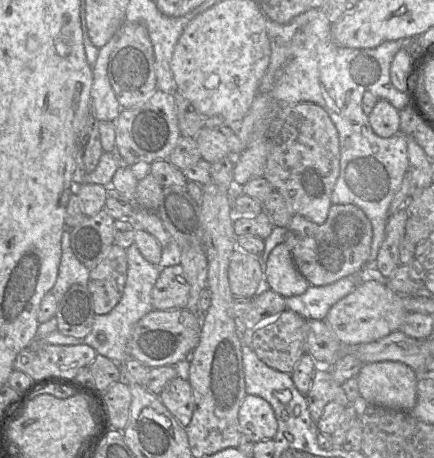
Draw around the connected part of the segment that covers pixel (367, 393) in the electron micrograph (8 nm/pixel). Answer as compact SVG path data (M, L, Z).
M366 363L356 378L360 395L369 406L411 411L416 405L418 378L415 370L404 363Z

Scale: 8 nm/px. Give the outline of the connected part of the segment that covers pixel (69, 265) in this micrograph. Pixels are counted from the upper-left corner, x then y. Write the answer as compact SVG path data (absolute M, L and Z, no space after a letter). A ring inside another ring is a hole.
M65 228L61 239L61 260L56 282L50 291L59 302L73 284L88 285L90 269L75 256L70 242L70 229Z

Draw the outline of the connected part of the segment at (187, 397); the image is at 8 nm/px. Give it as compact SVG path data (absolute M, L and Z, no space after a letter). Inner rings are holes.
M177 376L166 384L158 396L181 426L187 427L194 410L194 398L189 382Z

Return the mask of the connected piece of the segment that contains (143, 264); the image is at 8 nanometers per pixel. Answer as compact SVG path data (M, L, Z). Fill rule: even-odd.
M135 243L126 249L127 253L127 280L124 292L118 304L107 314L94 315L91 332L85 338L74 338L62 335L57 328L56 318L51 318L38 326L36 338L44 339L54 345L79 345L85 344L92 347L97 354L103 355L115 364L123 364L128 358L128 341L134 325L146 314L153 310L151 292L160 274L162 267L151 264L139 252ZM104 333L105 342L98 340L98 334Z

